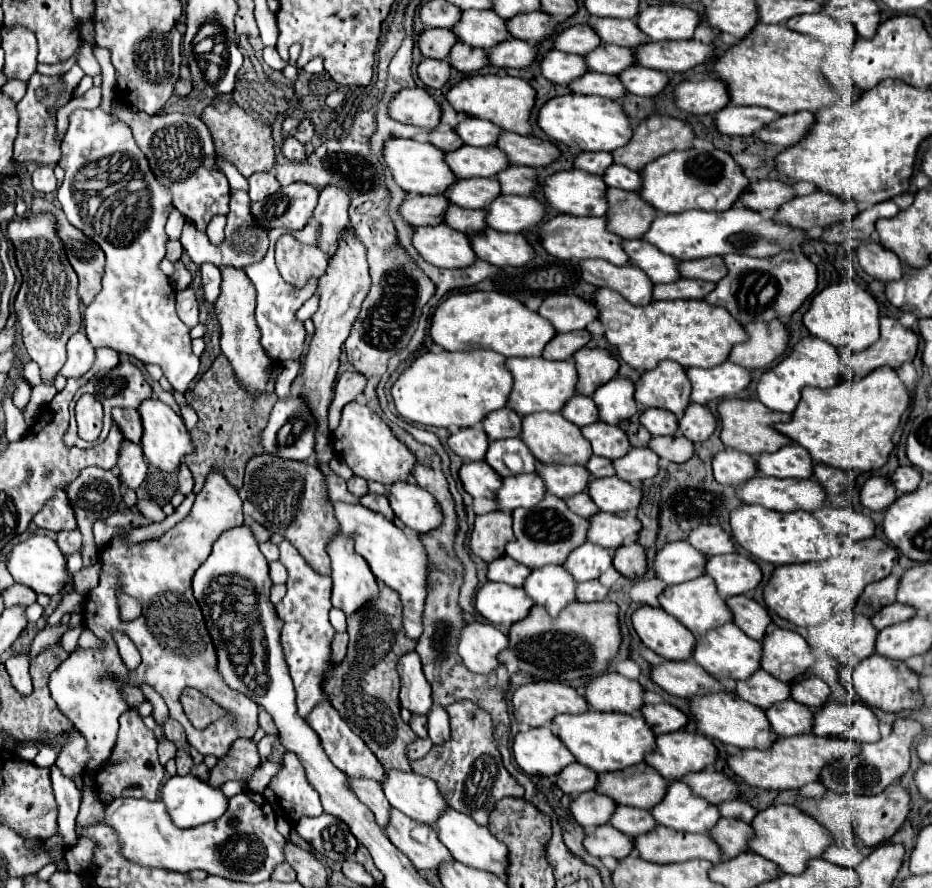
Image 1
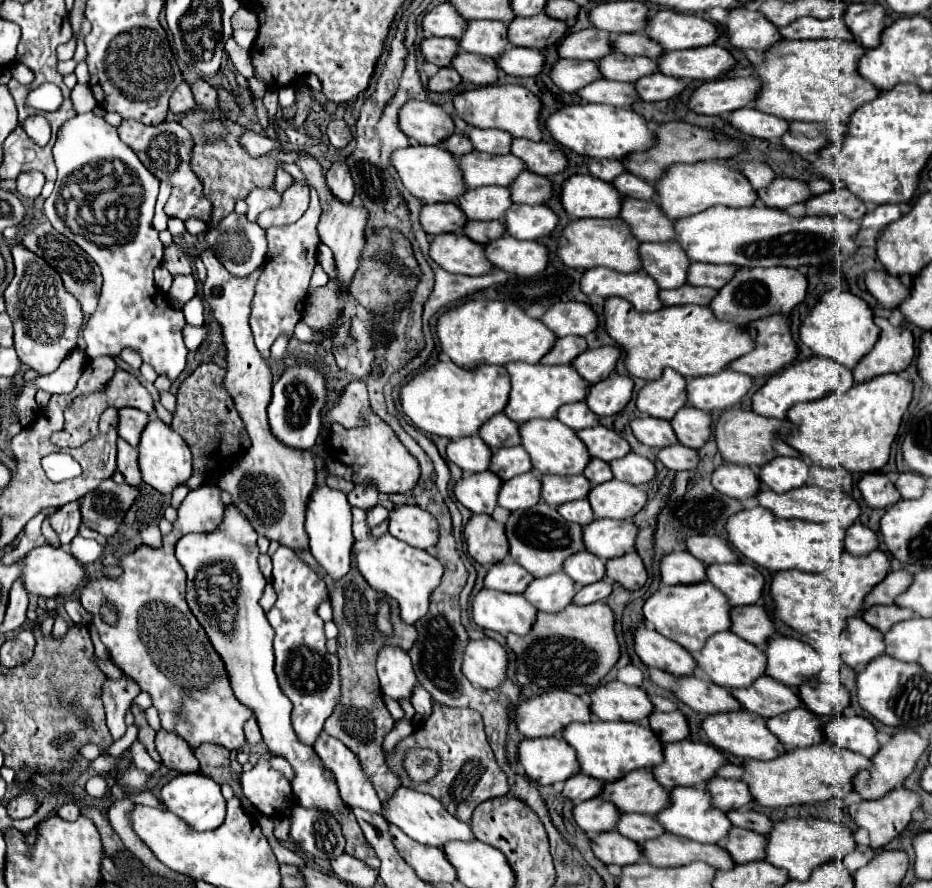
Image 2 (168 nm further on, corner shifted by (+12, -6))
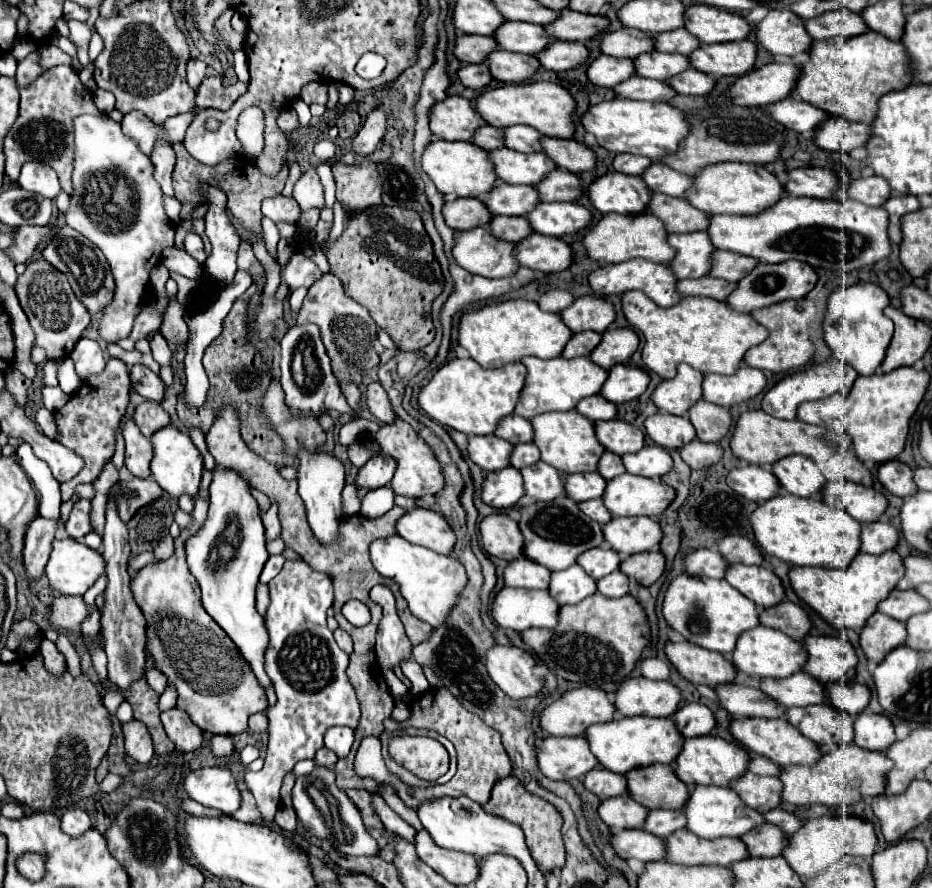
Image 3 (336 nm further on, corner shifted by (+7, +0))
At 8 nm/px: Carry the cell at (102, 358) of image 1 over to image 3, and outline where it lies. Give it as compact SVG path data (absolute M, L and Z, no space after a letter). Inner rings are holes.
M108 357L104 371L98 375L90 375L86 379L86 383L78 389L78 393L72 395L72 399L60 411L54 413L56 427L58 427L58 441L64 447L74 449L86 461L84 469L74 479L62 483L64 501L68 501L73 496L74 489L78 485L96 481L98 471L104 469L104 465L112 459L114 449L116 449L116 429L120 429L122 417L128 407L128 393L130 393L130 379L128 379L128 369L126 369L124 361ZM78 417L86 417L86 419L78 423ZM76 427L80 427L84 431L76 431Z

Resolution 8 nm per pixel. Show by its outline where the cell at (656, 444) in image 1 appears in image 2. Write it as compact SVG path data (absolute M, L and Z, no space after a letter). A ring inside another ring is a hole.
M683 445L665 447L657 451L657 457L663 461L667 469L673 469L673 471L689 471L699 465L699 451L683 447Z

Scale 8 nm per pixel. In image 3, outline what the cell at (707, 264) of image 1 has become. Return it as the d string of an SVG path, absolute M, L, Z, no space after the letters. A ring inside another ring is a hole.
M714 251L712 267L710 267L708 275L730 281L730 283L738 283L756 265L758 265L758 261L754 257L746 257L746 255L738 255L738 253L730 253L730 251Z

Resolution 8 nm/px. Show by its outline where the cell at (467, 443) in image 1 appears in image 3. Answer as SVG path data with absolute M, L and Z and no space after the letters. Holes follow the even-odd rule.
M470 435L468 437L468 457L482 471L498 471L510 465L512 445L498 439L496 435Z

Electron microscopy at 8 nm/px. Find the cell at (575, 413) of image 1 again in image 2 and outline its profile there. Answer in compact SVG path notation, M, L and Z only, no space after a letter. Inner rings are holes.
M579 401L573 405L563 405L557 413L557 419L575 431L595 427L599 423L599 417L587 407L585 401Z

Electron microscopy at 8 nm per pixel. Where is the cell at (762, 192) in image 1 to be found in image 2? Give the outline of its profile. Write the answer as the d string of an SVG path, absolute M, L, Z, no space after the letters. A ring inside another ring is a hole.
M777 177L771 181L769 187L759 189L759 199L767 207L775 209L787 209L793 203L803 203L811 197L809 185L799 179L787 179L787 177Z

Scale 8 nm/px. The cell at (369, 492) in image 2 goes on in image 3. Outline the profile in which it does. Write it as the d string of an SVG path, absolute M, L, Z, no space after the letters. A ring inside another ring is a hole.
M372 457L368 459L368 463L358 471L356 477L356 487L362 491L372 491L372 489L380 489L386 487L396 471L396 461L392 457Z

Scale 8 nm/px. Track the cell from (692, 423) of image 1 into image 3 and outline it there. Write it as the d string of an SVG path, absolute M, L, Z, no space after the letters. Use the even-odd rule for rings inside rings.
M700 399L694 407L690 407L688 419L696 429L696 437L704 443L720 441L728 433L732 423L728 409L708 403L704 399Z

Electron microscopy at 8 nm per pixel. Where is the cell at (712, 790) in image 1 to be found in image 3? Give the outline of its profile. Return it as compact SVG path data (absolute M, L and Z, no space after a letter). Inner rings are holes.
M746 771L742 777L730 783L730 789L744 801L744 805L764 813L780 805L782 783L778 777L760 777Z

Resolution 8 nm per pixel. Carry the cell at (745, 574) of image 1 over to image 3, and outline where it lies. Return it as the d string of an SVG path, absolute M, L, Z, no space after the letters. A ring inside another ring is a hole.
M728 565L726 577L732 587L736 587L744 597L760 607L772 607L782 601L784 587L774 571L766 565Z

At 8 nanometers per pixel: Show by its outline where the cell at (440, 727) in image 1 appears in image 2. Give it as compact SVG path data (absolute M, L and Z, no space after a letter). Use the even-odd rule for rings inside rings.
M417 685L417 687L413 689L411 705L415 707L415 717L413 717L413 721L415 721L415 723L419 723L421 719L427 719L427 717L431 715L433 701L431 701L431 695L429 695L421 685Z

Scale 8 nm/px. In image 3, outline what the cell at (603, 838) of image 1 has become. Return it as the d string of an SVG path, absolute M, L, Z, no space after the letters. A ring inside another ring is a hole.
M626 829L612 835L612 847L622 859L640 859L640 861L658 861L664 859L664 841L644 829Z

